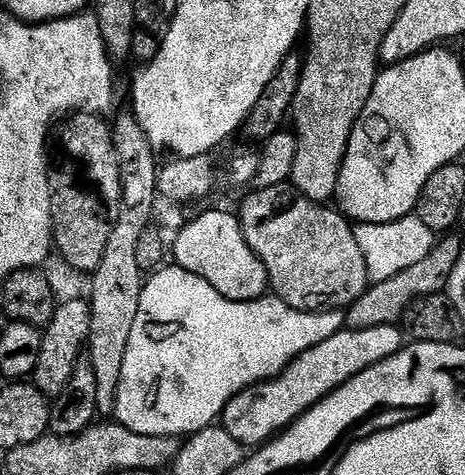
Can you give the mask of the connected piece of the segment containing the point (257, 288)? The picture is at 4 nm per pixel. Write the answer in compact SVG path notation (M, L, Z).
M202 212L195 220L188 221L179 230L174 244L172 240L172 260L177 267L203 276L220 294L224 294L224 298L229 300L244 304L248 300L260 300L267 295L270 279L266 273L266 267L264 262L260 262L258 255L250 249L246 239L242 237L242 222L235 213L233 216L230 212Z

